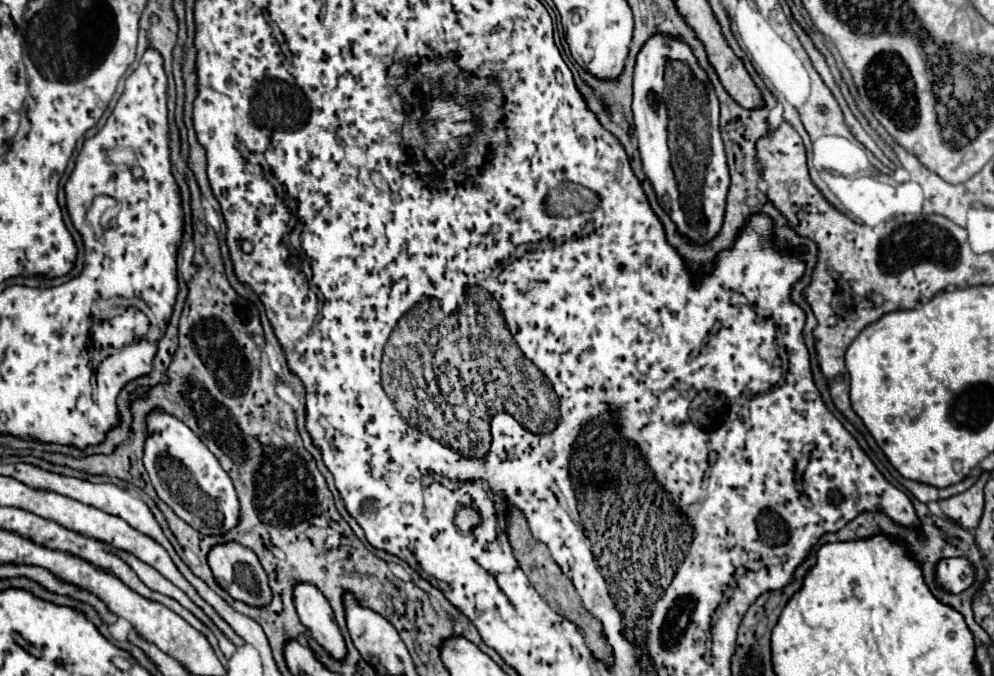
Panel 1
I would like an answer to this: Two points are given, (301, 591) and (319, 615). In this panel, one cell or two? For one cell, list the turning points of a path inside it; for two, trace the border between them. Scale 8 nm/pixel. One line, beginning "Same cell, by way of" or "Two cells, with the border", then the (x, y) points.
Same cell, by way of (315, 599)

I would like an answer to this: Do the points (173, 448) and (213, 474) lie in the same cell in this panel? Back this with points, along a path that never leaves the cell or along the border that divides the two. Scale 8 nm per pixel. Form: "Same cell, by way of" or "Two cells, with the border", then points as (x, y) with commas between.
Same cell, by way of (212, 464)

